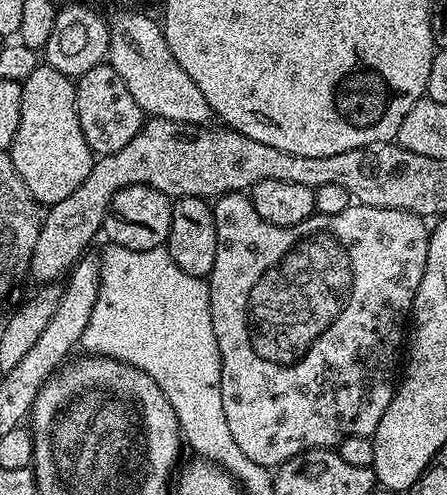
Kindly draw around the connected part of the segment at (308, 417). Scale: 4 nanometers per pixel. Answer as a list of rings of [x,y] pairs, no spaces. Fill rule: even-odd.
[[[243,192],[218,195],[213,209],[217,224],[217,260],[213,260],[209,275],[211,319],[213,332],[217,336],[217,348],[221,352],[221,408],[225,408],[225,420],[229,423],[229,432],[237,448],[241,448],[241,452],[245,452],[245,456],[256,464],[278,468],[282,462],[303,450],[335,448],[349,436],[374,435],[377,424],[381,424],[381,416],[385,416],[385,408],[389,408],[389,400],[393,400],[395,395],[397,367],[405,346],[413,296],[417,296],[417,284],[421,284],[421,276],[425,272],[428,223],[423,223],[426,221],[420,215],[409,210],[352,204],[345,208],[345,212],[316,212],[301,220],[301,224],[278,226],[257,216],[257,208],[253,208],[250,197]]]

